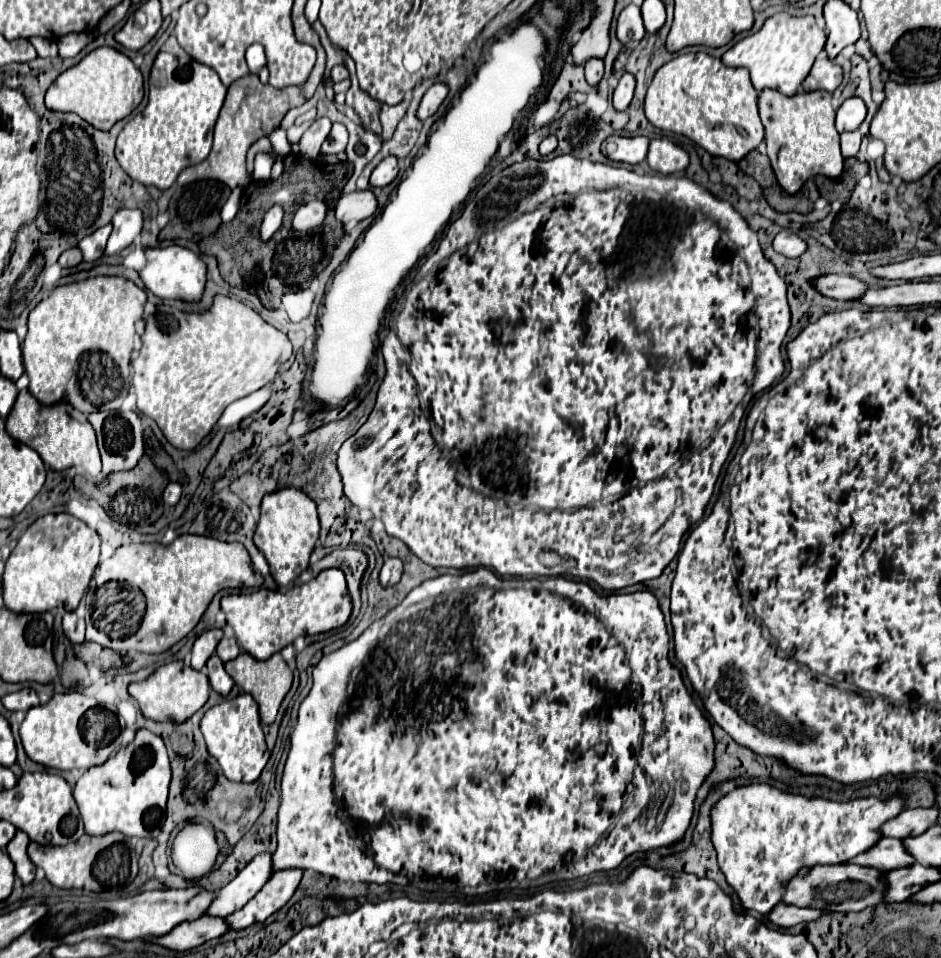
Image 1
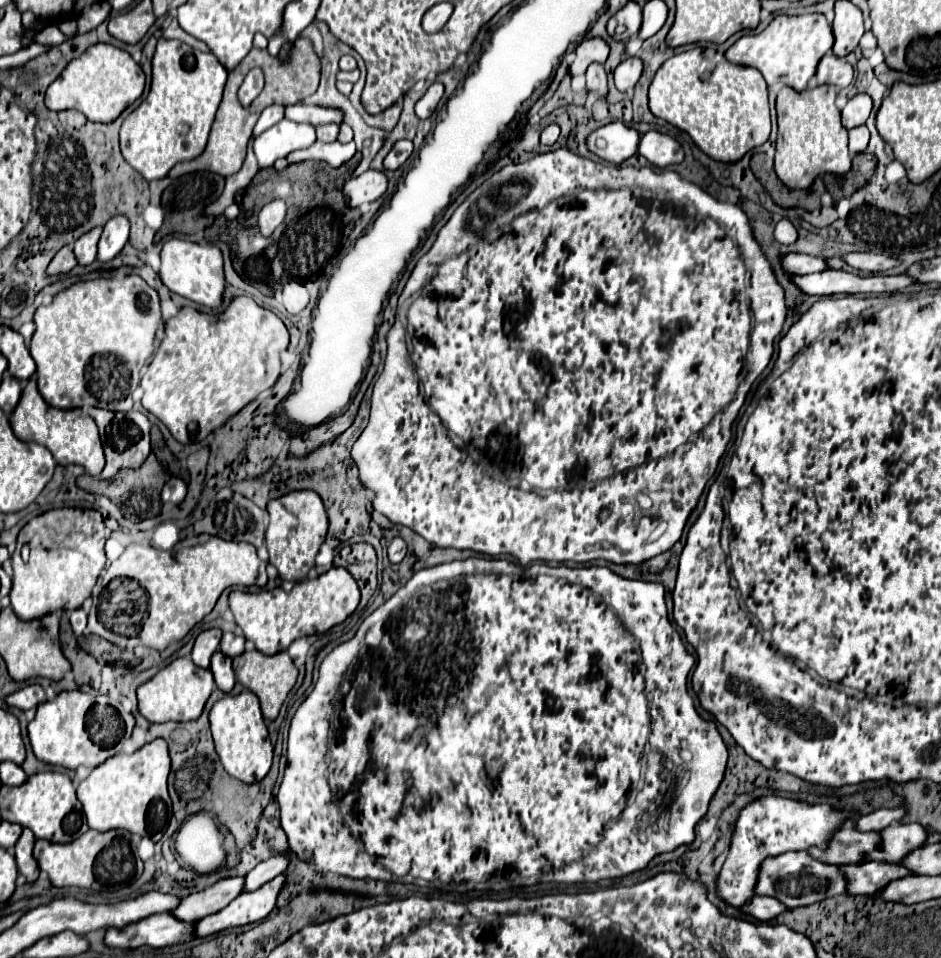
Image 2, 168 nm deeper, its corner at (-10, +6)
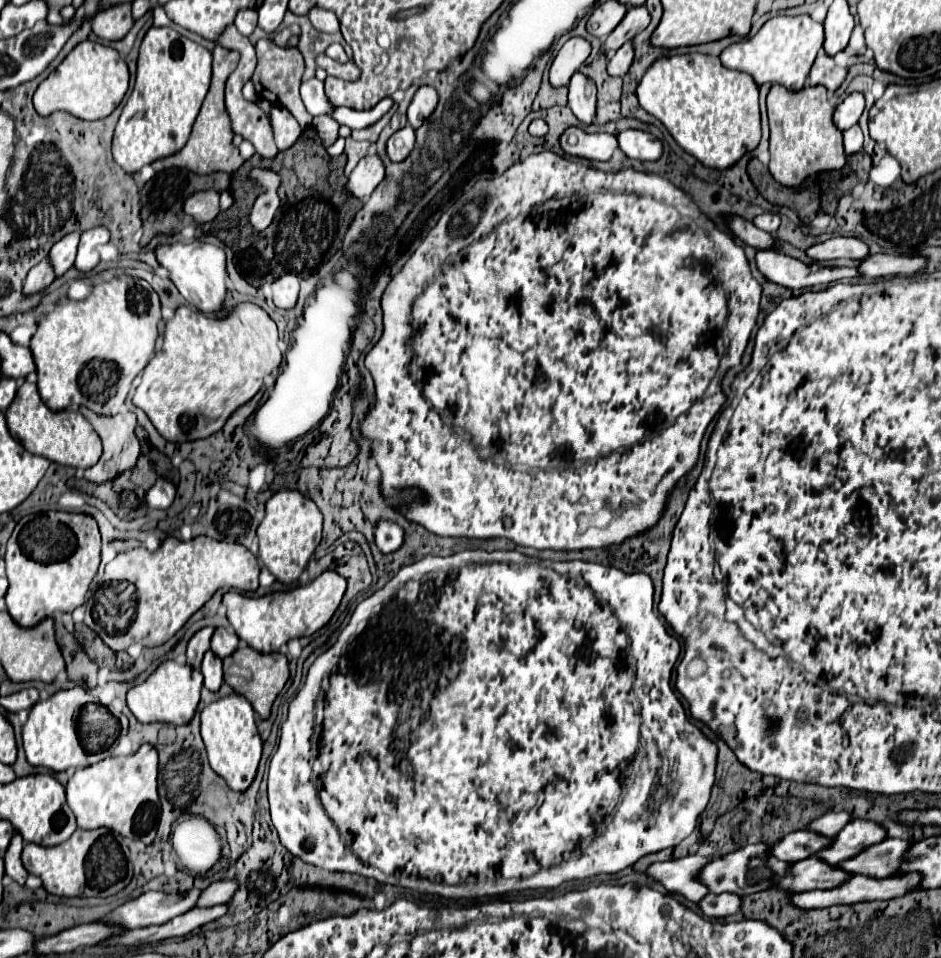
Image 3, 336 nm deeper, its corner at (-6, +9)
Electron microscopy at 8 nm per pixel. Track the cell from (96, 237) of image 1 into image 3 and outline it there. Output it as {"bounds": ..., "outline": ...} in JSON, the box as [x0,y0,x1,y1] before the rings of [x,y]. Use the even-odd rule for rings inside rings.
{"bounds":[48,233,80,279],"outline":[[[70,233],[66,235],[64,239],[56,241],[48,253],[48,259],[52,263],[52,269],[54,269],[54,275],[56,279],[62,277],[74,263],[76,259],[76,247],[78,247],[78,237],[80,233]]]}

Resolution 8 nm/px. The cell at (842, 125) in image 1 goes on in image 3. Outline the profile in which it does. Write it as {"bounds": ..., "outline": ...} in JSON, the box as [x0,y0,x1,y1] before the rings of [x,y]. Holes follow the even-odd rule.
{"bounds":[834,93,864,131],"outline":[[[850,93],[834,111],[834,125],[840,131],[850,129],[858,123],[860,115],[864,111],[864,95],[862,93]]]}

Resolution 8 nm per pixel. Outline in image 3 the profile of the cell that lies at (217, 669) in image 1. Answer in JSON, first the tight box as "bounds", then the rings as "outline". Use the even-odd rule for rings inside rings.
{"bounds":[202,651,222,691],"outline":[[[206,651],[202,661],[202,675],[204,687],[210,691],[218,691],[222,685],[222,659],[216,657],[212,651]]]}

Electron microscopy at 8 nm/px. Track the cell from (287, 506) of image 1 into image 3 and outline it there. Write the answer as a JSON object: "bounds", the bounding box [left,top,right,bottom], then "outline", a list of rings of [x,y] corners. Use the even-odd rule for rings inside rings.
{"bounds":[258,491,322,581],"outline":[[[276,491],[266,503],[266,515],[258,527],[258,557],[264,567],[280,581],[296,581],[308,565],[310,555],[322,537],[322,513],[300,491]]]}

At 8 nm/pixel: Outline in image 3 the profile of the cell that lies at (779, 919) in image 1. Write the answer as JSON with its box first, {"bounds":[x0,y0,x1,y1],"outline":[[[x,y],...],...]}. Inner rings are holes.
{"bounds":[698,893,740,917],"outline":[[[708,893],[704,899],[700,899],[698,907],[706,917],[726,917],[738,913],[740,897],[732,893],[720,893],[720,895]]]}

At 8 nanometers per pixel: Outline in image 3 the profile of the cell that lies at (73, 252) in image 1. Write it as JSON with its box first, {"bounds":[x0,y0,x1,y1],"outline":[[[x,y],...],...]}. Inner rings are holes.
{"bounds":[22,259,54,295],"outline":[[[44,259],[44,261],[40,261],[36,267],[32,267],[32,269],[28,271],[28,277],[26,277],[26,281],[24,281],[22,291],[24,291],[24,295],[34,295],[34,293],[46,289],[52,281],[54,281],[52,267],[50,267],[48,259]]]}

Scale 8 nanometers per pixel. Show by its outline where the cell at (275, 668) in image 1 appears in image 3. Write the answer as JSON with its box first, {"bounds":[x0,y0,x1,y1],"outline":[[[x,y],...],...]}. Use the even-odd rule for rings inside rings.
{"bounds":[224,645,290,719],"outline":[[[240,645],[228,659],[224,659],[224,681],[240,695],[244,695],[250,705],[254,707],[254,711],[262,717],[268,719],[270,717],[270,709],[274,699],[278,697],[278,693],[282,691],[282,687],[286,685],[290,677],[288,671],[288,659],[282,653],[258,653],[254,649],[250,649],[248,645]]]}

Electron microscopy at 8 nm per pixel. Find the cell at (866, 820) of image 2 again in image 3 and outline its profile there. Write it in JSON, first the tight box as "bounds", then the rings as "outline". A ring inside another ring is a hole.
{"bounds":[806,811,852,837],"outline":[[[828,811],[824,813],[822,817],[810,821],[806,825],[806,829],[810,831],[816,831],[818,835],[824,835],[824,837],[830,837],[830,835],[836,835],[848,821],[852,821],[852,817],[846,813],[846,811]]]}

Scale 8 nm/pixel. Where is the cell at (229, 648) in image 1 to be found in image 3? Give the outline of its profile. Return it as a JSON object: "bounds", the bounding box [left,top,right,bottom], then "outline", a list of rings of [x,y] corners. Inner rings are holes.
{"bounds":[212,627,238,659],"outline":[[[216,627],[214,635],[212,635],[212,651],[224,659],[228,655],[232,655],[232,651],[236,651],[238,647],[238,635],[224,629],[224,627]]]}

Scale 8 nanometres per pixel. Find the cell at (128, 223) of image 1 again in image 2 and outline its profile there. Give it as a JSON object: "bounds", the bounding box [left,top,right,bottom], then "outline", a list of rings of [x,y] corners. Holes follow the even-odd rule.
{"bounds":[98,216,130,262],"outline":[[[114,216],[112,220],[108,220],[104,226],[104,234],[98,242],[98,260],[102,262],[112,260],[116,254],[120,254],[128,238],[130,238],[130,220],[126,216]]]}

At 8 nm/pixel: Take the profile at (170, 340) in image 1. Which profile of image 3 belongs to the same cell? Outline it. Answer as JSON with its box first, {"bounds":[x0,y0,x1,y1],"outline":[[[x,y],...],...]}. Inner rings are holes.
{"bounds":[132,303,282,443],"outline":[[[240,303],[224,319],[206,317],[190,307],[178,307],[176,315],[166,323],[162,347],[146,365],[142,383],[136,387],[132,401],[148,415],[156,431],[166,441],[186,443],[204,439],[220,431],[226,419],[260,391],[264,377],[268,377],[280,363],[282,353],[278,349],[278,329],[262,307],[254,303]]]}

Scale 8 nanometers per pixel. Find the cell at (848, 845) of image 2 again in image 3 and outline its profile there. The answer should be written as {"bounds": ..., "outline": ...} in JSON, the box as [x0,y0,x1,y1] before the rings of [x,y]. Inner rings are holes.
{"bounds":[772,829,830,863],"outline":[[[800,829],[800,831],[784,835],[778,843],[774,843],[772,855],[776,855],[776,859],[780,859],[780,861],[794,863],[794,861],[806,859],[810,855],[810,851],[820,851],[828,845],[830,845],[828,837],[822,837],[808,829]]]}

